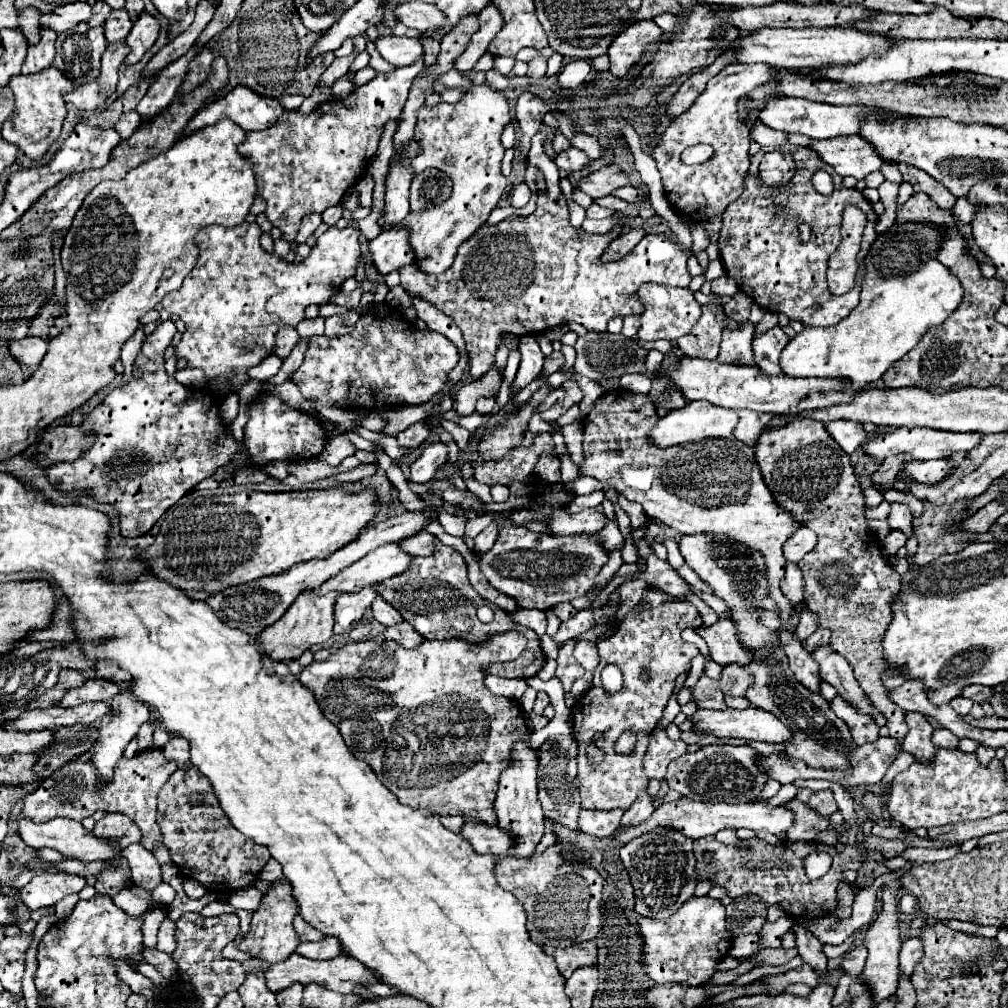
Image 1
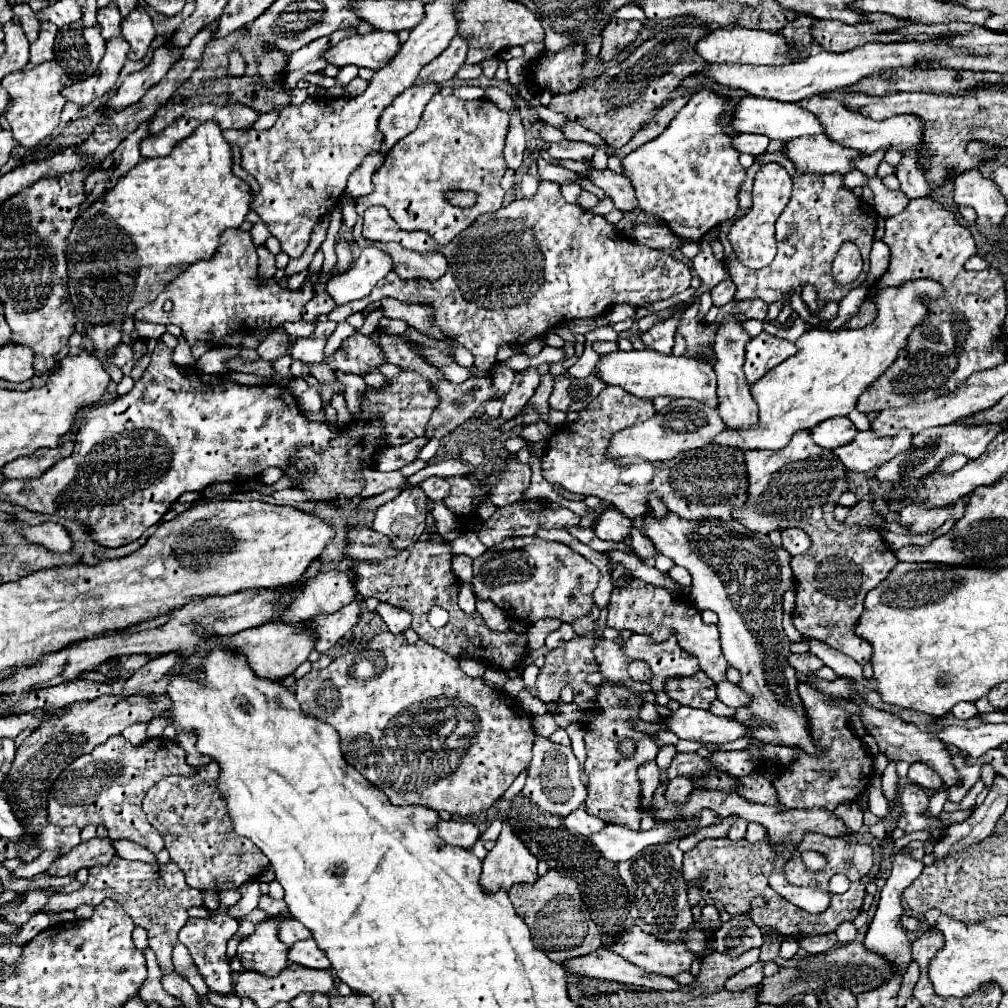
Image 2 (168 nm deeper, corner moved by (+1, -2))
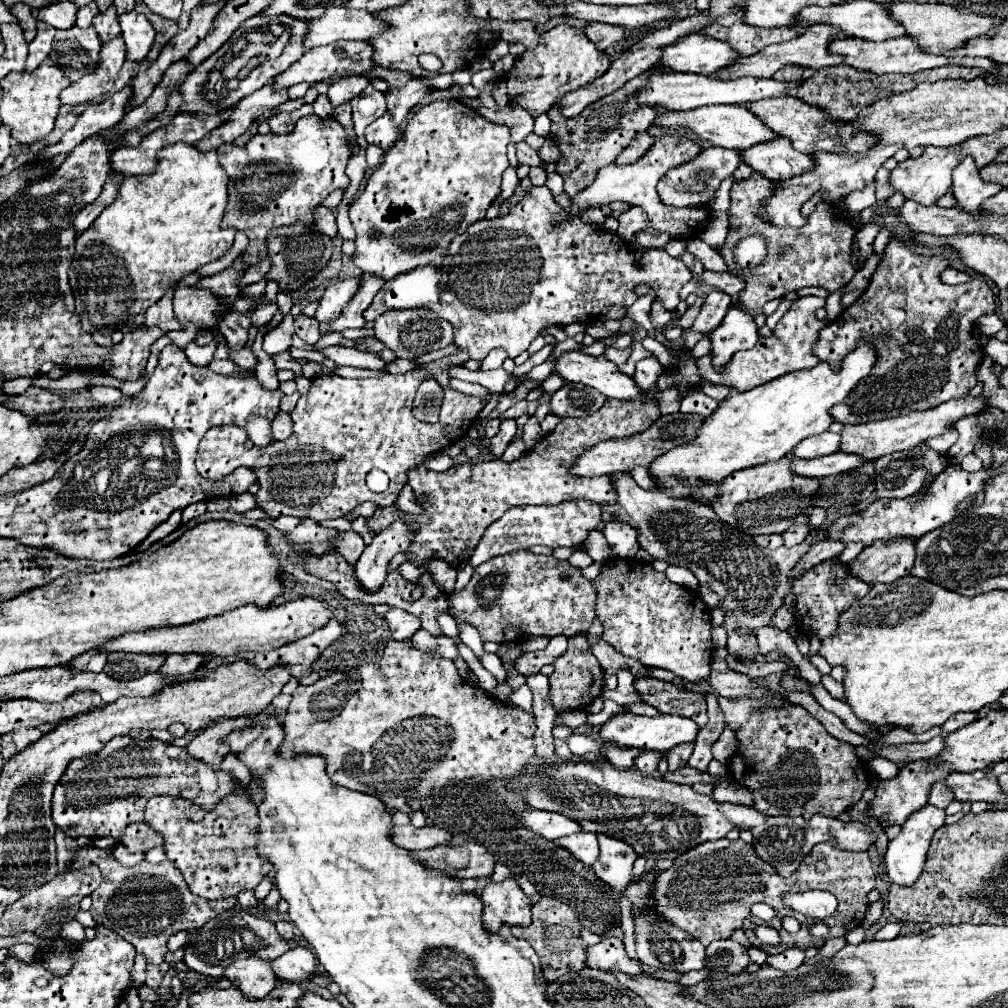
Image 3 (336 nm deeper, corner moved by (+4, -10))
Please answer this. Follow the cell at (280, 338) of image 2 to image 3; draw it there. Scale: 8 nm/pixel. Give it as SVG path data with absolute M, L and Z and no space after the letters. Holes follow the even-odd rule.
M242 348L240 352L232 352L230 360L236 362L240 368L248 368L248 370L254 370L258 364L258 360L250 348Z

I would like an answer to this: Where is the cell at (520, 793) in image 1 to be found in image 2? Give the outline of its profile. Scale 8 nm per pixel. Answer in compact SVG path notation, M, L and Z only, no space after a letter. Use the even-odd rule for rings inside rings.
M503 824L495 848L483 862L483 890L509 892L515 884L533 884L537 878L537 858L533 858L513 828L509 824Z

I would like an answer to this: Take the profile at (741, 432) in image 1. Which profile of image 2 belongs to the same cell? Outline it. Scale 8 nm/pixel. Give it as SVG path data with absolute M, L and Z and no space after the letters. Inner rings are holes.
M727 314L723 318L723 322L717 328L715 334L715 342L713 342L713 350L715 350L715 372L717 372L717 398L719 398L719 414L725 420L725 424L729 428L735 426L747 426L747 424L755 424L757 422L757 404L755 400L749 396L749 382L745 380L743 374L743 360L745 360L745 344L749 342L749 334L741 328L741 322L733 316Z

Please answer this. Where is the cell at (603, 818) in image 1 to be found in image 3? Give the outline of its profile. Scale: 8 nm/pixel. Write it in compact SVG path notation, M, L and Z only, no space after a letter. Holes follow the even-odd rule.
M526 810L524 824L548 840L558 840L562 836L570 836L582 830L578 822L562 816L560 812L544 812L544 810Z

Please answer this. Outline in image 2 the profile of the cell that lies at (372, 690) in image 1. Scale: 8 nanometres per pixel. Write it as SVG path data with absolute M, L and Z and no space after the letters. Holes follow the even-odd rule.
M383 632L383 634L375 636L365 648L347 652L345 656L333 660L323 670L311 670L309 674L305 674L301 680L295 682L295 696L305 714L309 714L321 722L325 720L339 732L341 752L345 756L345 762L351 764L353 768L357 768L373 786L383 790L395 806L411 806L411 804L413 806L429 806L433 810L445 810L449 814L467 818L467 816L479 814L481 810L489 808L531 762L531 746L533 746L535 730L531 726L531 716L519 708L515 698L511 698L509 694L501 692L501 690L489 688L481 678L471 678L471 676L463 674L459 664L455 662L455 658L449 656L447 652L441 652L439 648L425 644L423 640L417 640L415 644L407 644L403 634Z

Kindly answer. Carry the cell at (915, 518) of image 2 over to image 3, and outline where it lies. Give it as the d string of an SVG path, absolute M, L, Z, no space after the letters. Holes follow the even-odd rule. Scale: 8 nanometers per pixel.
M880 540L878 544L866 546L848 566L852 574L868 584L894 582L896 578L910 574L916 558L914 554L916 540L890 540L890 544L882 544Z

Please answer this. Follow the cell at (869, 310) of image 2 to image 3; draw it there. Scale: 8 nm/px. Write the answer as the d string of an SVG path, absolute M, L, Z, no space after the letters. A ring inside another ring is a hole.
M892 236L888 246L884 248L882 262L878 264L864 294L834 322L820 330L820 340L814 346L814 354L820 360L828 362L832 368L838 368L838 362L846 356L846 352L856 348L858 340L868 336L880 338L874 340L878 350L878 364L872 368L870 376L862 380L842 404L830 410L834 420L842 424L866 424L872 420L884 420L890 416L900 416L902 412L934 408L936 404L942 404L946 400L966 396L974 388L976 370L984 358L984 348L976 336L976 322L980 316L994 314L994 292L980 278L972 278L970 282L960 286L948 286L940 278L940 274L946 268L950 268L948 258L918 254L910 244Z

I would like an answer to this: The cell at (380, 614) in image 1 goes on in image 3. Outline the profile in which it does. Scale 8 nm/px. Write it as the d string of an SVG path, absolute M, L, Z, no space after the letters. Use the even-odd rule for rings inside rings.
M390 608L384 614L388 628L392 632L394 640L406 640L412 638L412 634L420 628L420 618L416 618L414 614L406 612L406 610L398 610L398 608Z

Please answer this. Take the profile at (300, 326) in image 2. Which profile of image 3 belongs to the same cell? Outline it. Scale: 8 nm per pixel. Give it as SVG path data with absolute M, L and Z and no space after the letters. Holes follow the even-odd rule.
M286 314L276 330L266 332L266 336L264 336L264 350L270 356L274 356L278 352L286 352L292 346L292 336L294 336L294 316Z

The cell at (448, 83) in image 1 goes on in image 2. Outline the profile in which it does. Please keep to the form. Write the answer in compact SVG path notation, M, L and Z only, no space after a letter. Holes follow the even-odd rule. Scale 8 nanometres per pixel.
M435 84L411 86L401 96L397 96L389 108L385 108L385 112L379 116L379 128L385 136L381 144L383 154L387 154L393 144L417 128L427 100L431 100L437 90L439 86Z

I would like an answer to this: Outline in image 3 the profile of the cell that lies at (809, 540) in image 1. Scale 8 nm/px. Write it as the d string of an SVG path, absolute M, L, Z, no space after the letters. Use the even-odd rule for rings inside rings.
M794 524L792 528L788 528L788 530L782 534L784 546L786 546L786 548L792 548L792 546L800 544L800 542L806 538L806 534L808 534L810 530L812 530L810 524Z

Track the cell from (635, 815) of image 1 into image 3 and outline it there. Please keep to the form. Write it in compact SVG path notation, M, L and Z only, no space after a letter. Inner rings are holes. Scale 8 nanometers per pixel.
M648 750L648 752L640 754L640 756L634 760L634 766L636 766L640 772L644 772L644 774L654 774L658 762L660 762L660 754Z

